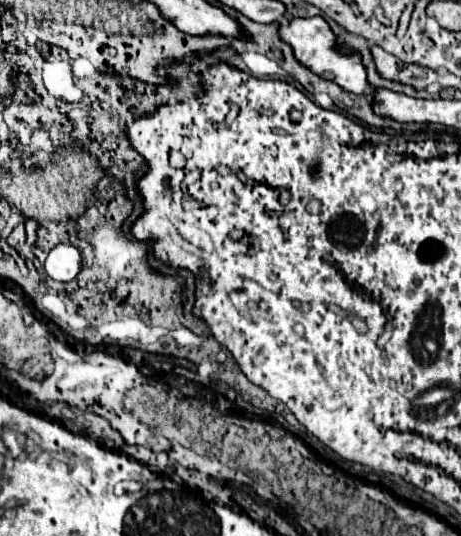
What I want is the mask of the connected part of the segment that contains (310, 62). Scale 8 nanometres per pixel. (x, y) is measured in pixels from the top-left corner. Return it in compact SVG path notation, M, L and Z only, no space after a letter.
M310 17L310 19L292 19L286 25L278 25L278 35L280 39L292 47L292 53L298 63L302 63L306 69L310 69L314 75L334 81L342 89L350 93L364 93L368 89L366 81L366 71L360 63L360 55L342 55L334 49L334 35L326 21L322 17Z

